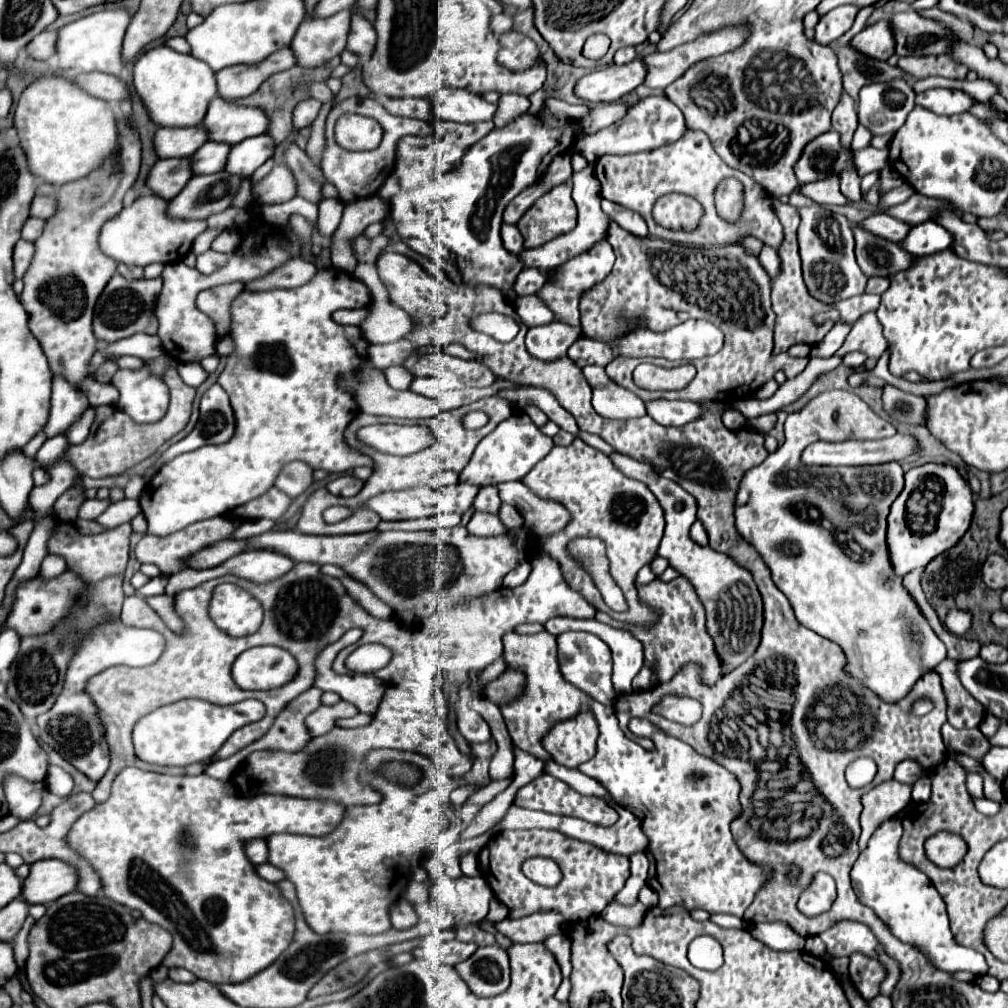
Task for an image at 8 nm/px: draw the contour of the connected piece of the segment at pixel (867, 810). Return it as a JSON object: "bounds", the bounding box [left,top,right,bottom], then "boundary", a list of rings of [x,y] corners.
{"bounds":[858,780,910,850],"boundary":[[[890,780],[890,782],[882,782],[874,786],[872,790],[868,790],[862,796],[864,810],[860,816],[860,824],[862,824],[862,836],[858,842],[860,850],[868,846],[870,836],[882,822],[886,822],[888,818],[894,818],[908,804],[910,804],[910,786],[908,784],[896,784],[896,780]]]}

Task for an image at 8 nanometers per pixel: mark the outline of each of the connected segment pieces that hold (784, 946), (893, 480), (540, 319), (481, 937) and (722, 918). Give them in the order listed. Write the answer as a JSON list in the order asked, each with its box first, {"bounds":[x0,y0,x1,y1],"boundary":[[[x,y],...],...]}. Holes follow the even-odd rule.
[{"bounds":[750,922,804,950],"boundary":[[[764,922],[750,926],[750,934],[760,942],[768,944],[772,950],[804,950],[804,938],[794,934],[790,926],[782,922]]]},{"bounds":[734,442,986,729],"boundary":[[[784,442],[778,452],[770,454],[760,466],[744,472],[734,506],[736,530],[764,558],[774,584],[792,604],[796,620],[844,650],[844,672],[850,678],[860,680],[882,702],[892,704],[904,698],[918,678],[936,666],[934,670],[942,678],[942,688],[948,700],[948,722],[958,729],[978,728],[986,713],[984,706],[966,692],[956,676],[956,660],[946,658],[944,644],[934,636],[916,604],[904,594],[902,578],[896,576],[888,564],[886,516],[902,488],[904,470],[898,462],[860,468],[810,468],[800,462],[800,452],[788,452],[788,444]],[[810,512],[818,512],[820,518],[814,520]],[[832,514],[840,514],[840,522]],[[908,626],[920,626],[920,636],[914,630],[914,638],[920,638],[920,642],[908,638]]]},{"bounds":[514,296,554,328],"boundary":[[[520,296],[514,302],[516,314],[522,318],[522,322],[532,328],[532,326],[544,326],[554,320],[554,314],[542,304],[538,296]]]},{"bounds":[456,926,494,946],"boundary":[[[466,926],[466,928],[460,928],[456,932],[456,938],[458,940],[466,940],[466,942],[474,942],[478,946],[488,946],[488,944],[494,944],[494,934],[492,932],[486,932],[478,926]]]},{"bounds":[710,914,742,928],"boundary":[[[714,914],[714,916],[710,916],[710,920],[722,928],[740,928],[742,926],[742,920],[736,916],[730,916],[730,914]]]}]

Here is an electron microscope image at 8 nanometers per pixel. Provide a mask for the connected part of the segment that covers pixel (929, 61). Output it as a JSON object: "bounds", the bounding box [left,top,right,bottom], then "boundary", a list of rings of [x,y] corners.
{"bounds":[898,54,968,80],"boundary":[[[948,54],[944,56],[902,56],[898,60],[898,66],[918,80],[926,76],[944,76],[944,78],[964,80],[968,74],[968,68],[958,62],[952,62]]]}

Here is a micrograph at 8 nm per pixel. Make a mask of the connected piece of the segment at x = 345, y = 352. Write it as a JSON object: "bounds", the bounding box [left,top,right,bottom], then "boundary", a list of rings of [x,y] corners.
{"bounds":[140,270,372,536],"boundary":[[[320,270],[312,282],[300,286],[300,288],[290,288],[290,290],[264,290],[264,292],[248,292],[248,290],[242,290],[230,304],[230,316],[232,316],[232,324],[230,324],[230,338],[234,342],[234,352],[228,354],[226,358],[226,368],[224,372],[218,376],[218,384],[226,390],[226,394],[230,396],[230,404],[234,408],[234,416],[236,416],[236,434],[224,442],[224,444],[214,444],[214,446],[202,446],[194,452],[186,452],[186,454],[180,454],[176,458],[172,458],[168,464],[164,464],[158,474],[156,474],[156,480],[154,480],[154,488],[152,488],[152,480],[146,484],[142,496],[140,496],[140,506],[142,506],[142,512],[148,520],[148,534],[158,534],[158,536],[166,536],[166,534],[172,534],[192,522],[200,522],[204,518],[214,518],[216,514],[228,514],[230,510],[262,496],[268,488],[272,488],[274,484],[274,478],[278,476],[278,472],[282,470],[284,464],[292,462],[292,460],[300,460],[300,462],[306,462],[310,468],[314,470],[326,470],[328,474],[340,474],[340,472],[348,472],[348,468],[356,468],[356,466],[372,466],[372,460],[364,454],[360,454],[358,450],[350,448],[344,440],[344,430],[348,426],[348,422],[352,420],[352,414],[356,414],[356,402],[354,398],[344,392],[342,388],[336,386],[336,380],[338,380],[338,374],[342,372],[350,372],[350,370],[360,370],[364,366],[368,366],[368,360],[366,360],[366,340],[362,338],[360,334],[360,328],[358,326],[336,326],[336,322],[332,320],[332,312],[340,310],[340,308],[348,308],[348,310],[354,310],[354,308],[364,308],[368,306],[370,302],[370,294],[368,290],[362,286],[362,282],[354,280],[350,274],[342,272],[342,270]]]}

